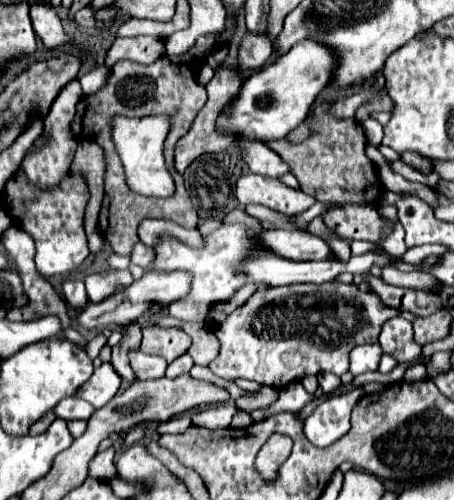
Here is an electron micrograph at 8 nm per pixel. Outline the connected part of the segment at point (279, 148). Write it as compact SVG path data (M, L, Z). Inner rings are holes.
M320 103L314 107L308 123L312 133L300 143L292 143L288 137L262 143L270 145L270 149L290 165L290 173L298 179L300 189L318 201L330 203L334 207L350 203L376 207L382 195L382 183L374 163L366 157L368 139L362 125L356 119L332 117L330 103Z

